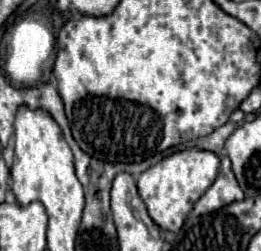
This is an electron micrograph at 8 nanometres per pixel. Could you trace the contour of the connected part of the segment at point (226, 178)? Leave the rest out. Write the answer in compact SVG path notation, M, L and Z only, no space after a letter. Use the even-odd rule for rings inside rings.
M226 150L220 152L220 158L222 158L222 166L220 166L218 178L200 196L200 200L194 204L194 214L196 216L216 212L220 208L224 208L224 206L228 206L228 204L244 198L244 192L240 190L240 186L238 186L238 182L234 178L234 172L232 172L232 166L230 166L230 158L228 158Z

